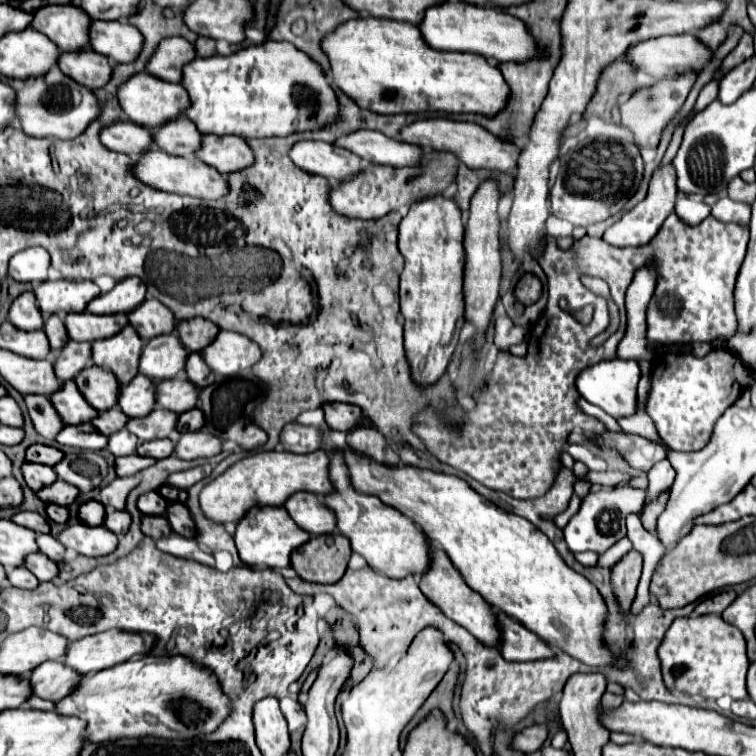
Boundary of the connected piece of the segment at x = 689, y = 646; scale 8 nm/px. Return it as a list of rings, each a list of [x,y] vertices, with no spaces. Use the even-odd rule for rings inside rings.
[[[720,615],[700,617],[676,617],[664,635],[664,643],[658,649],[662,661],[662,675],[668,689],[688,691],[690,695],[702,695],[718,699],[730,695],[732,699],[746,699],[746,671],[748,657],[742,633],[726,623]]]

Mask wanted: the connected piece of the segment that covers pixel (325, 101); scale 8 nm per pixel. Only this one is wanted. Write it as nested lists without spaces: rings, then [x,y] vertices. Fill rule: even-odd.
[[[264,41],[262,45],[244,47],[228,57],[198,57],[184,67],[182,87],[188,91],[192,105],[186,117],[192,119],[202,135],[240,135],[254,137],[286,137],[300,131],[322,129],[336,121],[340,111],[338,99],[326,71],[292,43]],[[312,95],[316,107],[310,111],[296,97]]]

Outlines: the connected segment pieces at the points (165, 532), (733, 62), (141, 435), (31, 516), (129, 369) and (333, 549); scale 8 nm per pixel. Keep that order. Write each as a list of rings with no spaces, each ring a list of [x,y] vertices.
[[[144,515],[142,533],[152,539],[160,539],[160,537],[168,537],[172,533],[172,527],[168,519],[164,519],[164,515]]]
[[[744,33],[744,35],[742,35],[742,39],[738,41],[738,45],[736,45],[736,47],[728,53],[728,57],[724,59],[724,63],[722,63],[722,71],[720,71],[718,75],[728,73],[732,67],[736,67],[736,65],[738,65],[738,63],[742,63],[744,59],[748,59],[752,53],[754,53],[752,37],[750,37],[748,33]]]
[[[154,407],[146,417],[130,419],[126,429],[134,433],[140,441],[152,441],[152,439],[166,439],[176,429],[178,415],[174,411]]]
[[[18,511],[12,519],[18,525],[30,527],[30,529],[34,529],[38,533],[50,533],[50,521],[46,517],[42,517],[40,513],[34,513],[34,511]]]
[[[126,325],[118,335],[96,341],[92,345],[92,361],[98,367],[112,371],[120,385],[128,385],[138,375],[138,363],[144,341],[132,325]]]
[[[316,535],[292,553],[292,567],[306,581],[336,583],[346,571],[350,553],[350,541],[344,535]]]

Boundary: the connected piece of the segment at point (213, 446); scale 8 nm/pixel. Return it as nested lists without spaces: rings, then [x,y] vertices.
[[[194,431],[194,433],[182,433],[176,447],[174,455],[180,459],[198,459],[198,457],[212,457],[222,451],[222,441],[216,439],[212,433],[204,431]]]

